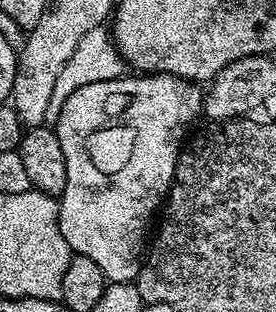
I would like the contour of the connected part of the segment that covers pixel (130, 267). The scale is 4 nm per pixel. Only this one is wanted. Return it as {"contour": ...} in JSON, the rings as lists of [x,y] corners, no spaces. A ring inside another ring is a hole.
{"contour":[[[127,73],[120,79],[95,81],[93,84],[83,85],[75,92],[70,93],[68,99],[57,110],[59,120],[54,120],[53,126],[57,133],[57,141],[61,141],[61,150],[65,152],[65,173],[67,174],[67,184],[62,195],[57,199],[61,237],[65,237],[71,252],[81,257],[89,257],[89,261],[96,263],[101,268],[101,273],[105,273],[105,277],[110,282],[129,283],[139,275],[139,271],[143,267],[145,248],[149,243],[147,226],[150,225],[151,218],[153,218],[153,223],[157,212],[164,206],[167,192],[171,190],[171,183],[175,179],[175,166],[181,162],[175,138],[178,137],[182,127],[189,126],[195,118],[203,115],[204,94],[204,88],[200,84],[181,80],[175,75]]]}

